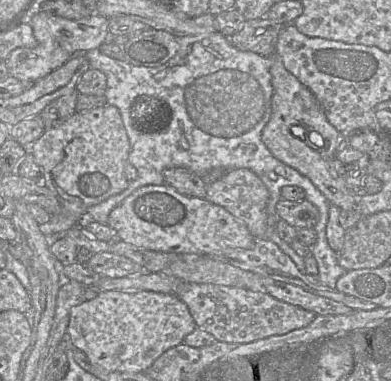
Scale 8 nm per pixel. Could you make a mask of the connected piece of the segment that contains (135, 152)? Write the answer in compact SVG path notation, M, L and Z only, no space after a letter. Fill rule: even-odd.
M219 32L177 38L179 38L180 45L178 53L166 64L155 68L137 67L128 62L110 58L102 54L99 49L84 53L90 68L100 70L106 75L107 88L104 97L109 105L117 107L121 113L130 142L128 162L137 169L138 176L130 181L128 187L121 193L88 208L86 213L80 217L78 225L85 228L92 221L107 223L110 212L136 189L146 185L165 184L163 176L165 169L184 167L203 176L215 169L229 171L247 168L261 179L269 192L267 204L269 228L266 238L262 239L271 240L279 248L288 244L279 237L276 231L276 224L279 220L276 205L281 199L281 189L284 186L302 188L305 191L305 200L317 207L319 220L314 226L316 241L309 247L317 261L319 281L327 287L335 288L338 279L347 270L339 264L337 253L327 241L326 226L330 203L310 179L278 160L262 141L263 130L272 112L273 86L270 74L272 57L263 57L254 52L239 50L228 37Z

